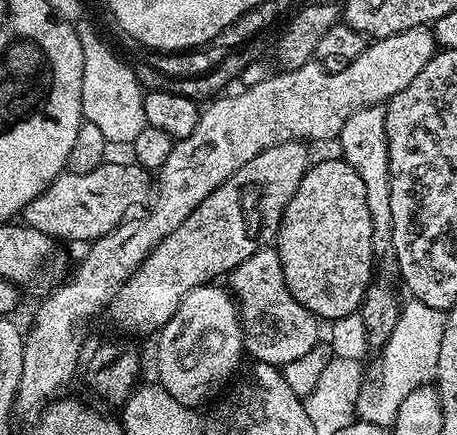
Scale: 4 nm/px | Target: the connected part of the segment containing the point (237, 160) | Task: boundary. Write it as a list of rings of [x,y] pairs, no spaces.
[[[428,25],[407,28],[407,32],[399,32],[395,36],[378,38],[370,41],[365,50],[354,58],[352,62],[344,63],[334,74],[320,70],[316,64],[300,66],[297,70],[285,70],[281,74],[270,73],[261,82],[254,86],[245,86],[242,94],[226,93],[218,96],[201,110],[201,119],[195,124],[195,132],[191,136],[174,141],[171,156],[167,156],[167,164],[163,164],[157,178],[157,203],[150,208],[149,214],[142,218],[126,217],[109,234],[96,239],[88,247],[81,267],[70,276],[50,298],[41,302],[37,315],[33,318],[33,327],[24,335],[25,351],[23,352],[22,378],[16,395],[16,409],[25,414],[36,415],[45,409],[62,393],[61,390],[77,374],[77,361],[81,358],[81,341],[85,338],[85,325],[108,307],[113,295],[141,265],[141,261],[155,249],[207,196],[215,192],[225,181],[247,160],[255,160],[261,150],[278,146],[284,142],[310,140],[309,138],[333,138],[341,133],[343,124],[347,124],[349,117],[356,110],[364,106],[375,106],[388,103],[394,98],[423,68],[433,59],[435,53],[435,39],[433,31]]]

